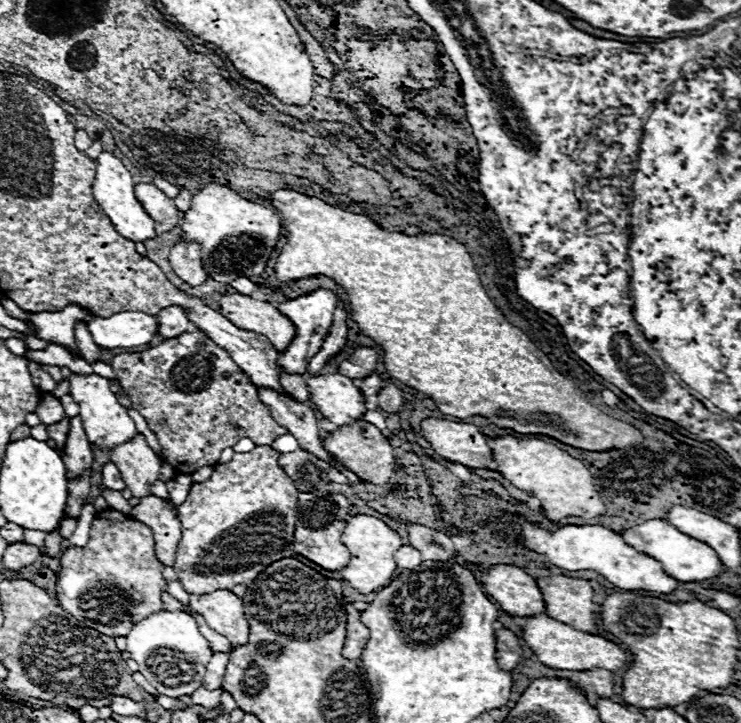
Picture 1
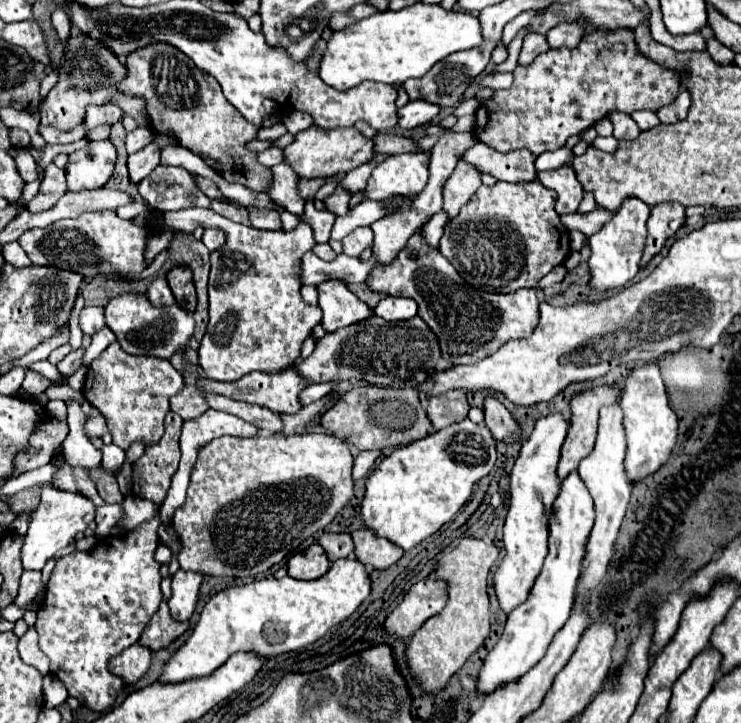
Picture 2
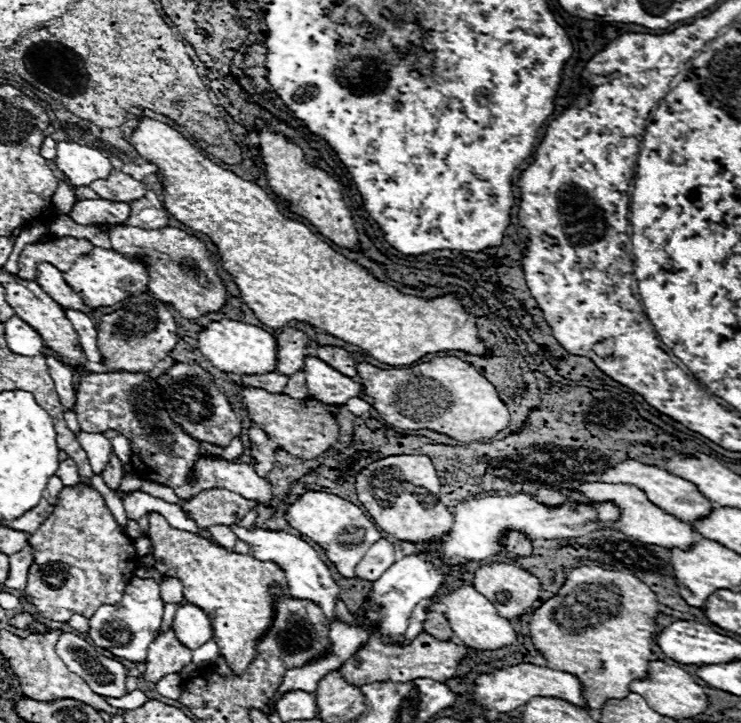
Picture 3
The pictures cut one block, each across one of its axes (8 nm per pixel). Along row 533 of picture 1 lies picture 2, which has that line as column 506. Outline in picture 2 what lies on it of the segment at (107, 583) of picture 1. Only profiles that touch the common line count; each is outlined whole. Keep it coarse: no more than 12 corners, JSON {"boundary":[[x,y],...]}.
{"boundary":[[632,30],[514,70],[476,114],[500,152],[562,148],[614,110],[674,102]]}

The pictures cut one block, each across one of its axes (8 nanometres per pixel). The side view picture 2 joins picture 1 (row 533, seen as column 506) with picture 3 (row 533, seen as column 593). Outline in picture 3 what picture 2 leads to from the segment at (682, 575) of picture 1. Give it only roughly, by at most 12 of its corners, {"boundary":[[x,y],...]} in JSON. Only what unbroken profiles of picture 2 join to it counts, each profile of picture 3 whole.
{"boundary":[[508,530],[502,552],[516,558],[532,556],[532,540],[524,532]]}

